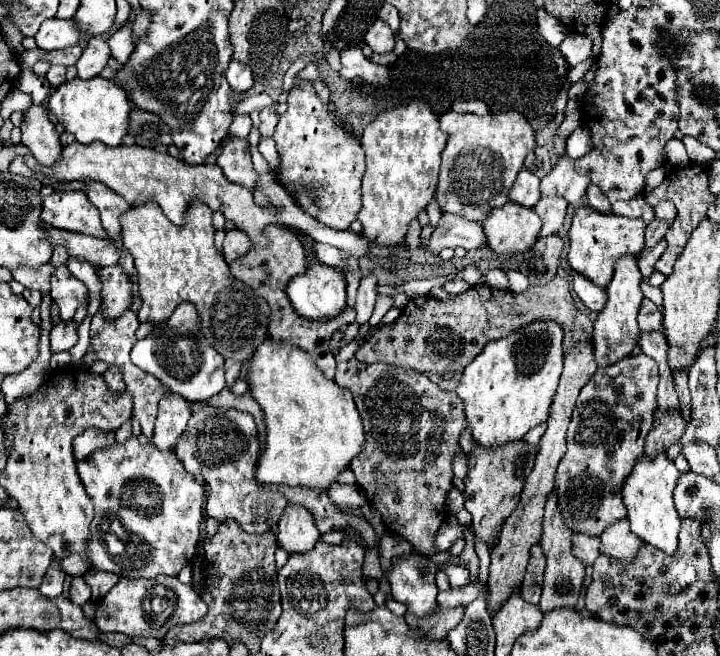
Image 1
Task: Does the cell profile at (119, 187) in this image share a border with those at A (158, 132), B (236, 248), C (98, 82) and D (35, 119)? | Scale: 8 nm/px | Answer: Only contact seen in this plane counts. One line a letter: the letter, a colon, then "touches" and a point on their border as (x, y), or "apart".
A: touches (144, 146)
B: touches (245, 233)
C: touches (98, 141)
D: touches (42, 163)

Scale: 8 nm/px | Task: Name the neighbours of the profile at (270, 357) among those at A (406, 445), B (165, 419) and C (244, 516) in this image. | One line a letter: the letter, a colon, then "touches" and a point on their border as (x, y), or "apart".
A: touches (359, 415)
B: apart
C: touches (254, 468)

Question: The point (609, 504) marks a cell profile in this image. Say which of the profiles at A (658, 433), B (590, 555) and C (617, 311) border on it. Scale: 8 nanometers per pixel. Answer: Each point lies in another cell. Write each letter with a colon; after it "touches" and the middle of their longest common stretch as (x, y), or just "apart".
A: touches (648, 431)
B: touches (585, 533)
C: touches (614, 361)

